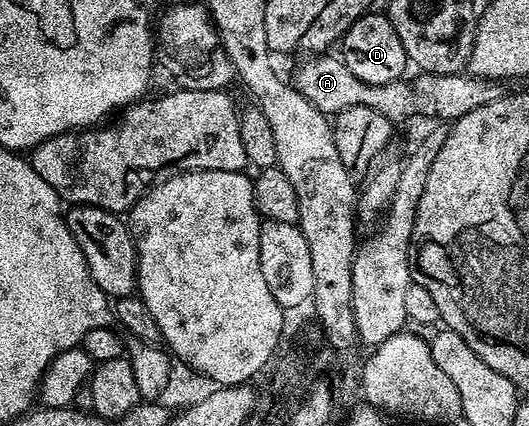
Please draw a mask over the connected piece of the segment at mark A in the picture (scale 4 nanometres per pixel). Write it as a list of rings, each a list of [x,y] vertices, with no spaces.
[[[322,53],[316,57],[306,58],[306,63],[297,67],[291,76],[291,82],[315,109],[327,116],[334,116],[343,109],[355,105],[363,105],[383,113],[395,125],[401,125],[404,119],[413,119],[416,115],[426,115],[429,121],[455,121],[471,109],[479,109],[479,105],[491,105],[491,101],[500,99],[503,94],[502,84],[495,79],[480,79],[478,75],[458,73],[455,75],[436,75],[435,73],[417,73],[408,83],[402,77],[385,85],[371,85],[367,81],[359,81],[351,69],[347,69],[340,57],[333,53]]]

